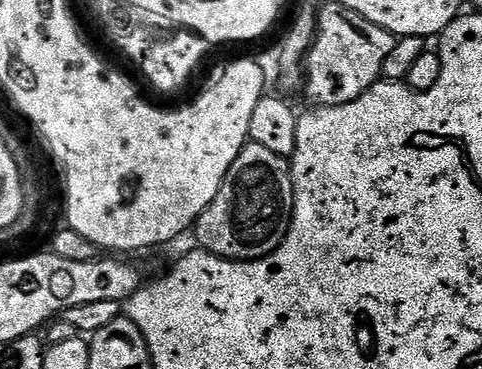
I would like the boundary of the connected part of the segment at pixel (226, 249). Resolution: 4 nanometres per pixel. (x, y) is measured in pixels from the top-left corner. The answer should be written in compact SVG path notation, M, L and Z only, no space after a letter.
M248 142L243 152L233 161L217 197L199 214L193 235L199 238L198 246L204 251L219 255L223 259L263 259L281 245L291 224L295 194L291 180L291 165L284 156L272 153L256 143Z

